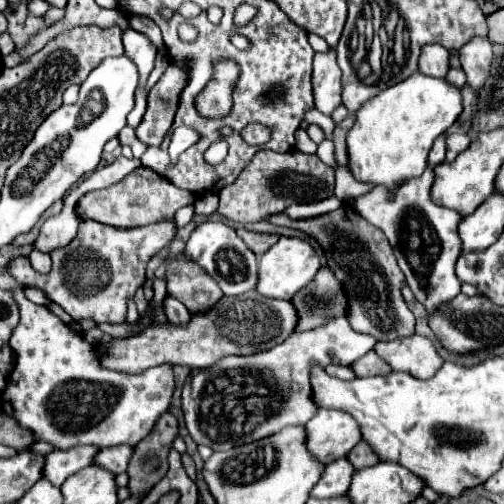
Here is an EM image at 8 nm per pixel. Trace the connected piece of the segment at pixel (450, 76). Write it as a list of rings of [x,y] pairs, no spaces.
[[[451,67],[447,73],[446,81],[454,87],[462,88],[466,83],[466,75],[462,69]]]

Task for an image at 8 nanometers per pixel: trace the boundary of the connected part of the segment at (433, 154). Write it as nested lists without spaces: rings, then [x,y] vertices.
[[[440,135],[436,141],[434,141],[434,147],[430,151],[430,165],[438,165],[442,163],[446,157],[446,135]]]

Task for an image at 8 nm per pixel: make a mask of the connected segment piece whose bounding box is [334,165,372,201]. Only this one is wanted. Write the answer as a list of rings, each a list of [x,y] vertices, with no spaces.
[[[336,165],[334,167],[336,171],[336,189],[334,189],[334,195],[344,201],[344,199],[352,199],[352,197],[358,197],[358,195],[364,195],[372,189],[372,185],[366,185],[366,183],[358,183],[356,179],[352,179],[350,171],[342,165]]]

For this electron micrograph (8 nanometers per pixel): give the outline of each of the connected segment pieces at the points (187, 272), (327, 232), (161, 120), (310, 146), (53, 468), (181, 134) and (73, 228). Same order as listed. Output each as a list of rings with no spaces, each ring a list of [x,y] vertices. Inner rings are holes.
[[[182,253],[168,265],[166,281],[168,295],[184,303],[190,313],[206,313],[224,297],[218,283]]]
[[[342,205],[340,209],[314,219],[294,221],[284,213],[278,213],[272,215],[268,221],[274,225],[298,229],[318,241],[318,245],[324,249],[328,267],[342,283],[342,289],[346,289],[346,317],[354,331],[372,335],[376,341],[394,341],[410,337],[414,333],[416,319],[402,299],[402,287],[406,285],[406,277],[396,263],[394,251],[384,231],[380,231],[372,223],[366,223],[366,219],[362,219],[362,215],[358,215],[350,205]]]
[[[170,61],[168,69],[160,77],[160,81],[148,93],[148,107],[140,127],[136,129],[136,137],[146,145],[158,145],[164,141],[172,127],[172,119],[178,109],[178,99],[182,87],[186,87],[188,67]]]
[[[298,129],[296,131],[296,149],[302,151],[302,153],[316,153],[318,145],[312,139],[308,139],[308,135],[306,135],[304,129]]]
[[[74,447],[66,451],[52,451],[44,457],[42,475],[56,487],[60,487],[70,475],[88,467],[96,453],[98,447]]]
[[[180,126],[171,133],[170,138],[169,156],[171,164],[174,165],[180,153],[184,152],[200,139],[200,134],[189,127]]]
[[[76,191],[68,193],[68,197],[64,199],[64,209],[56,217],[50,217],[48,221],[44,221],[44,225],[40,229],[40,235],[34,243],[34,249],[50,253],[52,249],[68,245],[76,237],[78,217],[74,215],[72,209],[74,209],[74,205],[80,197],[82,195],[76,193]]]

